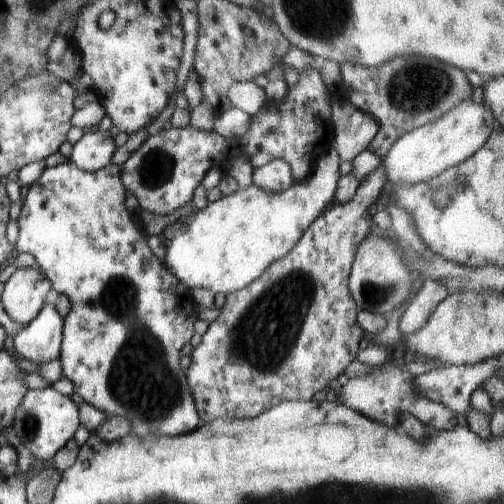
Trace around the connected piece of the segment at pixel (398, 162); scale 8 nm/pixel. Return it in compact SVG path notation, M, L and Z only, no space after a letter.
M460 102L454 108L450 108L446 114L442 114L438 120L428 122L416 130L403 134L382 159L382 166L386 170L386 178L395 187L398 182L404 184L420 184L430 182L432 178L440 176L448 168L454 168L458 164L472 158L496 126L495 116L491 108L486 104L474 102Z

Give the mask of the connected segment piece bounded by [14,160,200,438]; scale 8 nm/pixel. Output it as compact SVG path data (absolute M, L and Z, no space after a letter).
M71 160L67 163L45 168L38 180L30 185L28 194L21 206L17 221L18 241L14 245L14 251L15 253L26 252L32 254L36 259L36 266L42 270L47 279L50 279L52 288L56 289L60 295L70 299L70 312L66 318L63 318L63 338L59 359L63 375L72 381L75 393L86 404L90 404L100 412L128 418L132 422L131 434L134 434L134 436L140 436L140 438L144 438L144 436L182 436L182 434L188 434L188 432L196 430L198 424L200 424L198 410L196 410L194 398L192 398L192 391L188 386L188 382L186 382L186 371L180 366L182 347L190 342L194 335L194 323L199 318L196 312L197 302L192 295L192 289L180 282L178 278L175 278L174 274L168 270L168 266L152 253L148 246L146 232L144 230L140 232L136 228L136 222L132 220L132 214L128 211L131 207L126 205L128 194L122 180L120 180L121 172L122 167L112 163L102 168L102 170L98 170L98 172L84 172Z

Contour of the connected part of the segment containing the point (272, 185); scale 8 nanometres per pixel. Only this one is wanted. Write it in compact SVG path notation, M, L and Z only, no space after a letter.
M274 159L264 166L253 168L252 182L268 192L284 192L294 183L290 165L282 159Z

